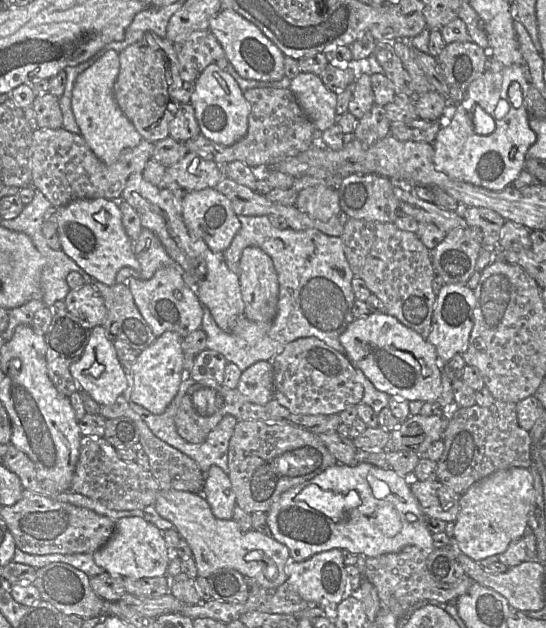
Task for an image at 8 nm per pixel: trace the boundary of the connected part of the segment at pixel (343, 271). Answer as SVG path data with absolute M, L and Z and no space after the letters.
M239 215L238 218L241 228L230 246L223 252L228 268L239 275L243 250L248 246L255 246L272 259L278 275L279 296L276 316L271 322L260 322L261 325L268 324L268 328L264 329L265 342L258 342L261 344L260 349L263 354L271 355L277 350L279 355L290 342L304 337L316 337L329 347L346 355L346 350L340 343L340 336L355 320L353 305L356 298L352 288L352 280L355 275L347 261L341 237L329 236L317 229L294 230L287 228L281 230L270 223L268 216Z

